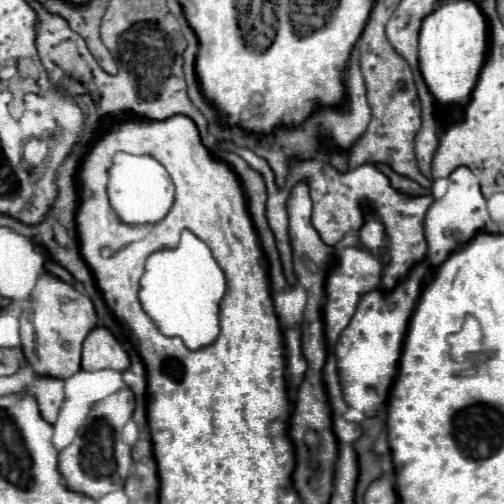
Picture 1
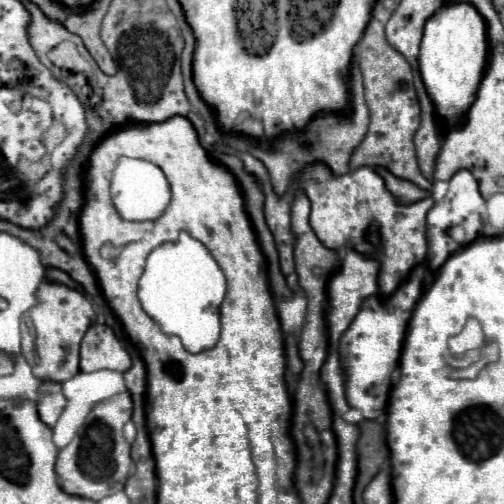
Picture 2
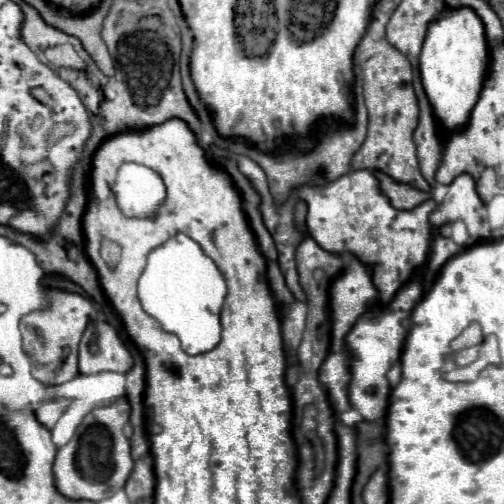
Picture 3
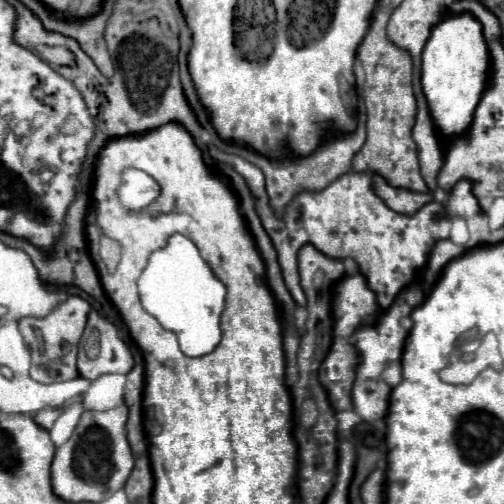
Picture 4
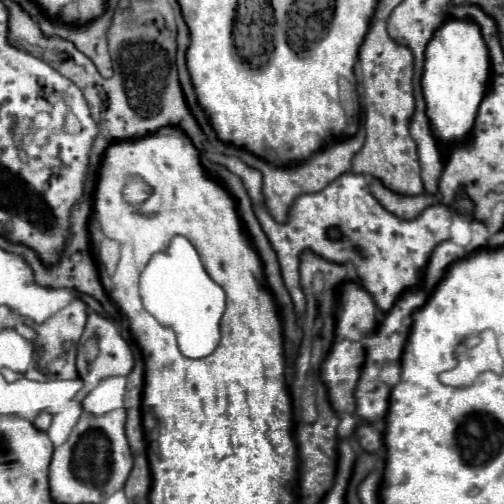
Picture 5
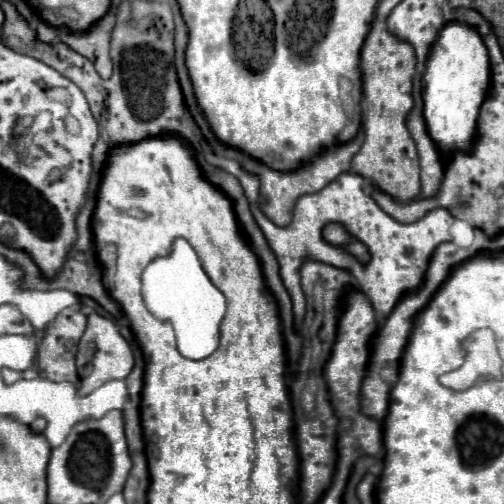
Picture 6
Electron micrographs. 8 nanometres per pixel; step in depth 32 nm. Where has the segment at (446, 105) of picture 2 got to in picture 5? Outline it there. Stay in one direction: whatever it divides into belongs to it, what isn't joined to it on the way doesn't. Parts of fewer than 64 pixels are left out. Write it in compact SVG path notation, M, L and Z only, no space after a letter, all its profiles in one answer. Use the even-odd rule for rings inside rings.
M444 20L426 46L422 74L422 92L426 98L426 112L432 124L432 132L444 144L468 138L472 120L476 118L476 108L480 106L480 100L488 88L488 76L490 60L480 26L470 20Z

